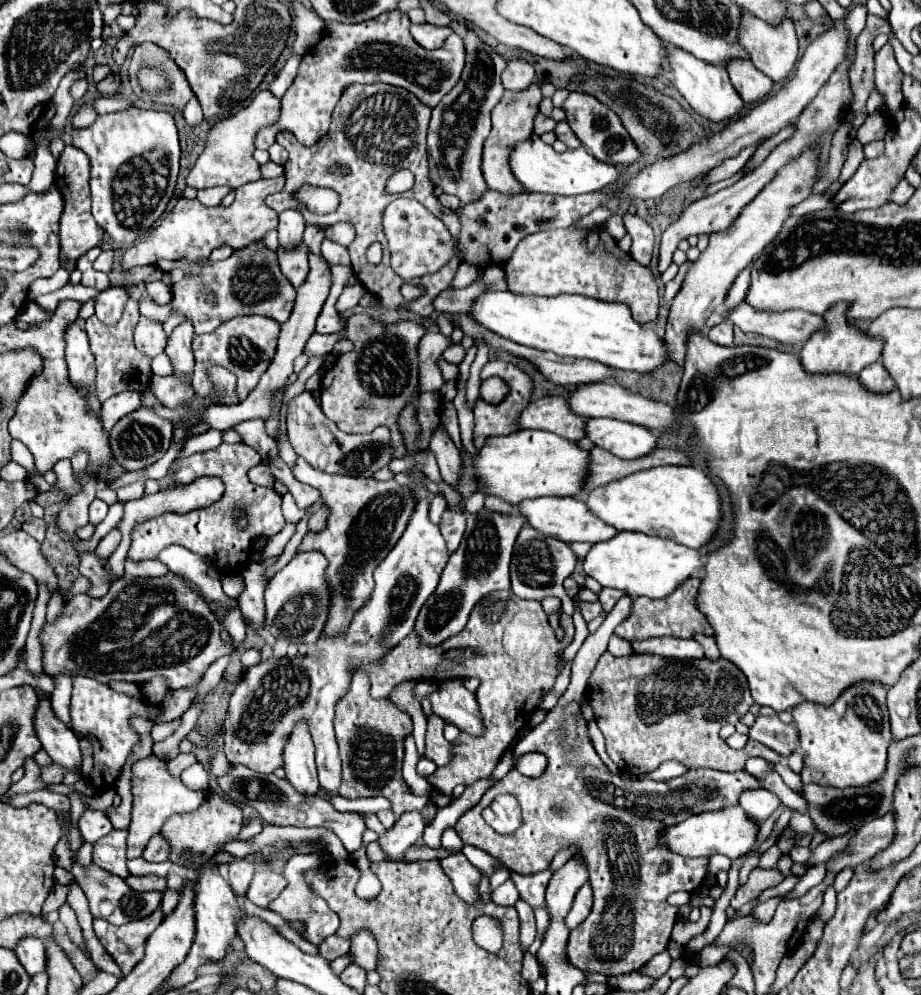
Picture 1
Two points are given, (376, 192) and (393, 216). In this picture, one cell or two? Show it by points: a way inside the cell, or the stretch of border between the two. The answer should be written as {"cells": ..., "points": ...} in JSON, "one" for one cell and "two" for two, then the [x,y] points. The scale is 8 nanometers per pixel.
{"cells":"two","points":[[388,243],[383,228],[383,214],[387,206],[401,196],[403,198],[414,198],[416,201]]}

